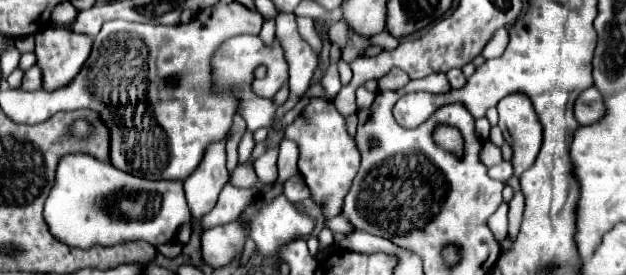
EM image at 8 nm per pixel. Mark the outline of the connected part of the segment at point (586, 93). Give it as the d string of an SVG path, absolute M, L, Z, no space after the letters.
M593 86L583 90L575 100L575 120L579 124L593 124L599 116L603 116L603 112L603 96Z

